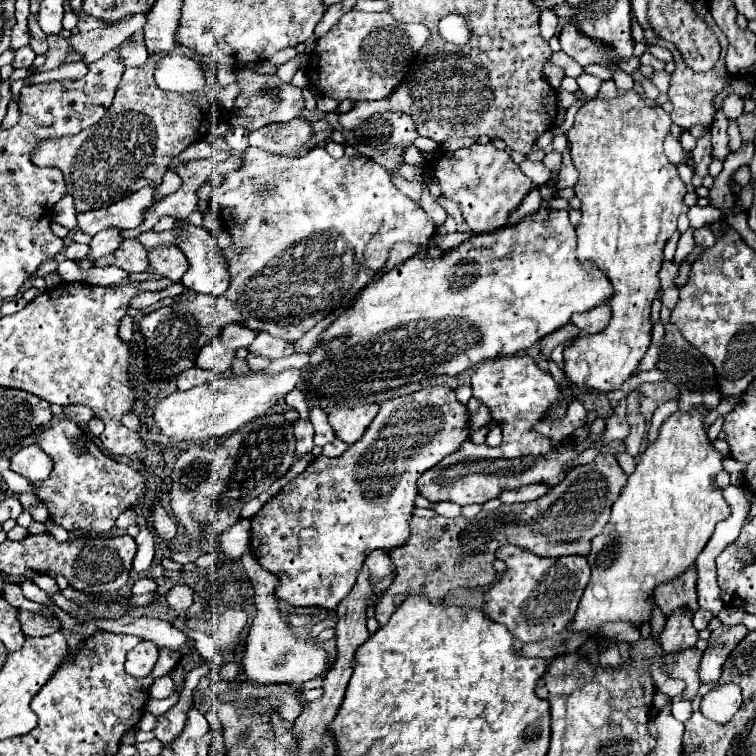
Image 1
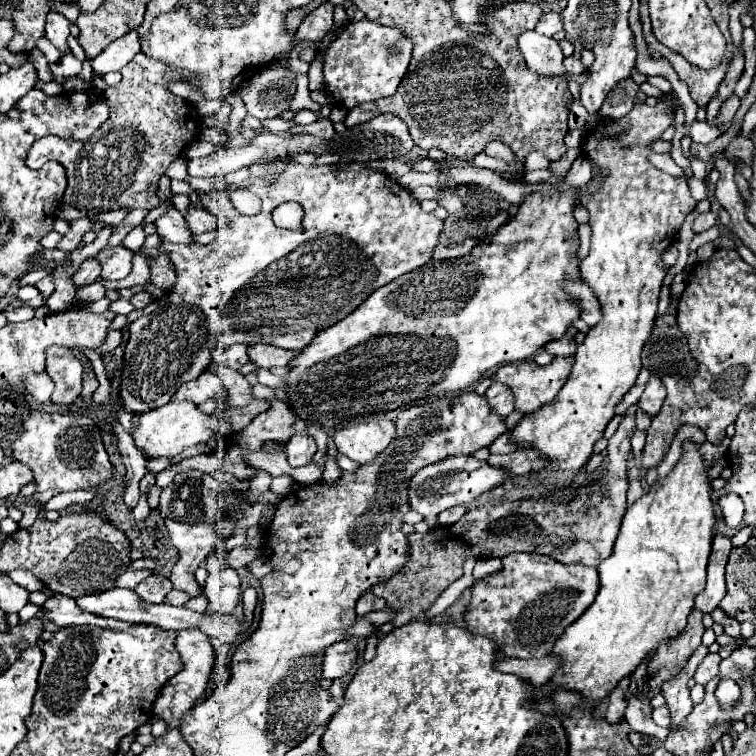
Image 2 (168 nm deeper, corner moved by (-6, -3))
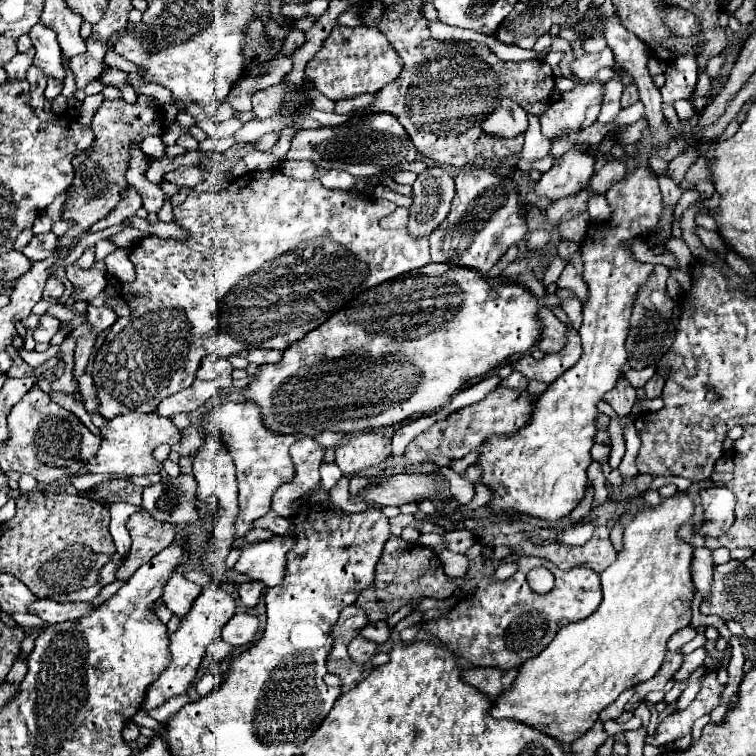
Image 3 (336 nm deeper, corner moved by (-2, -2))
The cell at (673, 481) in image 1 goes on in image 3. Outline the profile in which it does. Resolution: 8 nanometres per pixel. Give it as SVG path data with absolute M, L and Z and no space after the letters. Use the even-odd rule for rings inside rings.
M673 495L663 499L657 507L643 509L625 525L623 551L617 555L617 561L599 575L603 587L599 609L591 617L563 627L537 657L527 659L519 667L513 687L493 701L489 713L495 719L513 719L517 723L533 725L537 731L557 739L561 745L571 745L595 725L599 713L625 689L631 689L655 675L667 653L667 639L691 623L693 547L683 543L677 537L677 531L679 525L693 515L693 507L695 505L687 495Z

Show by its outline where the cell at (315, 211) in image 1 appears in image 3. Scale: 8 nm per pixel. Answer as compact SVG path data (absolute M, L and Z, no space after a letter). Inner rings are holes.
M251 171L251 173L245 173L245 175L237 177L235 181L231 181L231 185L229 185L227 189L219 191L219 193L197 193L197 191L191 191L191 193L187 195L185 203L181 203L179 207L175 207L175 213L173 213L173 215L175 215L175 223L177 223L181 229L185 229L185 231L189 233L189 239L179 241L179 239L163 239L163 237L149 235L149 237L143 237L141 241L137 241L137 243L131 247L131 251L129 251L129 261L135 265L135 279L133 279L131 283L121 283L119 295L121 295L121 297L127 301L127 305L131 307L131 315L129 315L129 317L119 317L119 319L117 319L117 321L107 329L105 341L103 341L103 345L99 347L99 351L97 351L97 355L95 355L93 369L91 369L91 377L93 377L95 389L97 389L97 401L99 401L97 411L99 411L99 415L101 415L103 419L113 419L115 415L123 415L123 413L129 413L129 411L153 413L153 411L157 409L157 405L159 405L165 397L169 397L169 395L173 395L173 393L177 393L177 391L189 387L189 385L195 381L195 373L197 373L197 367L199 367L199 359L201 359L203 355L213 353L213 355L229 357L229 355L235 355L235 353L239 353L239 351L243 351L243 349L253 349L253 347L261 347L261 349L279 349L279 351L283 351L283 349L289 347L291 343L303 339L309 331L317 329L317 327L319 327L321 323L325 323L331 315L335 315L337 311L341 311L341 309L343 309L351 299L355 299L361 291L367 291L367 289L371 289L371 287L375 287L375 285L379 285L379 283L383 283L383 281L389 281L389 279L393 279L393 277L397 277L397 275L401 275L401 273L407 273L407 271L413 271L413 269L419 269L419 267L427 265L427 263L431 261L431 259L429 259L430 243L427 237L423 237L423 239L415 239L415 237L411 237L405 229L381 229L381 227L379 227L379 221L381 221L383 217L387 217L389 213L393 213L395 209L397 209L397 205L391 203L391 201L381 201L381 199L373 199L373 201L371 201L371 197L369 197L369 199L363 199L363 197L355 197L355 195L351 195L351 193L347 193L347 191L325 189L325 187L321 185L319 179L297 181L297 179L289 179L289 177L283 175L281 171Z

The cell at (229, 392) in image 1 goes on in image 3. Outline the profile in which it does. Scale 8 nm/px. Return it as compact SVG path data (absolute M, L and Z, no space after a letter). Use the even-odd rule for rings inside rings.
M125 413L125 415L117 415L115 419L109 419L103 427L101 427L101 445L99 451L93 459L89 459L89 463L85 463L83 471L85 473L97 473L97 475L149 475L149 473L159 473L161 471L161 461L157 461L153 457L153 451L167 443L167 445L175 445L181 439L181 431L175 429L175 425L171 423L171 419L167 417L157 417L157 413Z

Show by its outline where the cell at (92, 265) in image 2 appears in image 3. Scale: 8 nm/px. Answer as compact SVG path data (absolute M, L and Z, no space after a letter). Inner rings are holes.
M51 277L51 281L45 285L45 291L43 291L43 299L59 299L63 295L65 287L61 281L57 281L55 277Z

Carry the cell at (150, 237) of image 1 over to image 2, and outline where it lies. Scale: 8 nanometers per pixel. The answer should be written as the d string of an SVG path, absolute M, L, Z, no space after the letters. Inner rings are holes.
M135 226L127 236L125 236L125 240L121 242L123 246L127 246L129 250L139 250L143 244L145 244L145 232L143 232L143 228L141 226Z

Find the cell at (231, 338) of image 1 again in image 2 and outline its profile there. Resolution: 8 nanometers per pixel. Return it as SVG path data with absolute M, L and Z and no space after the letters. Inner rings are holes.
M233 344L229 348L217 348L213 352L211 362L217 362L217 364L229 366L229 368L241 368L245 362L249 362L247 348L249 346L245 346L245 344Z

